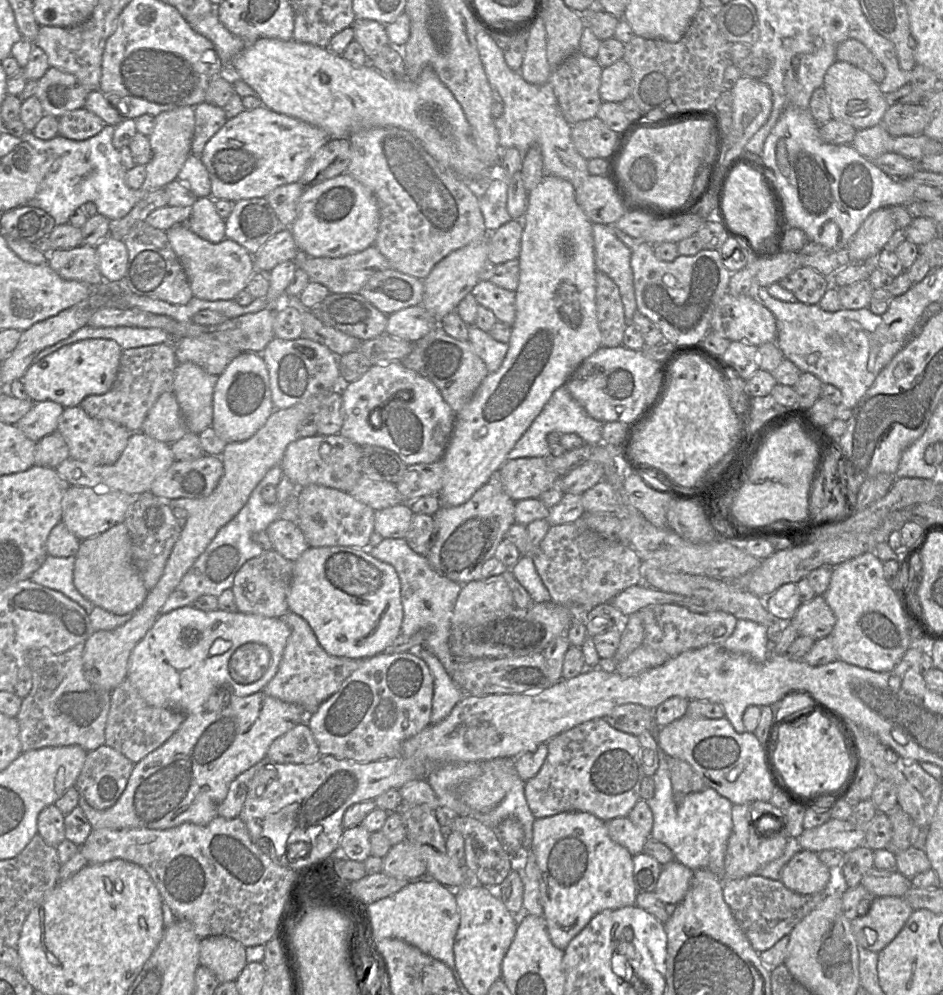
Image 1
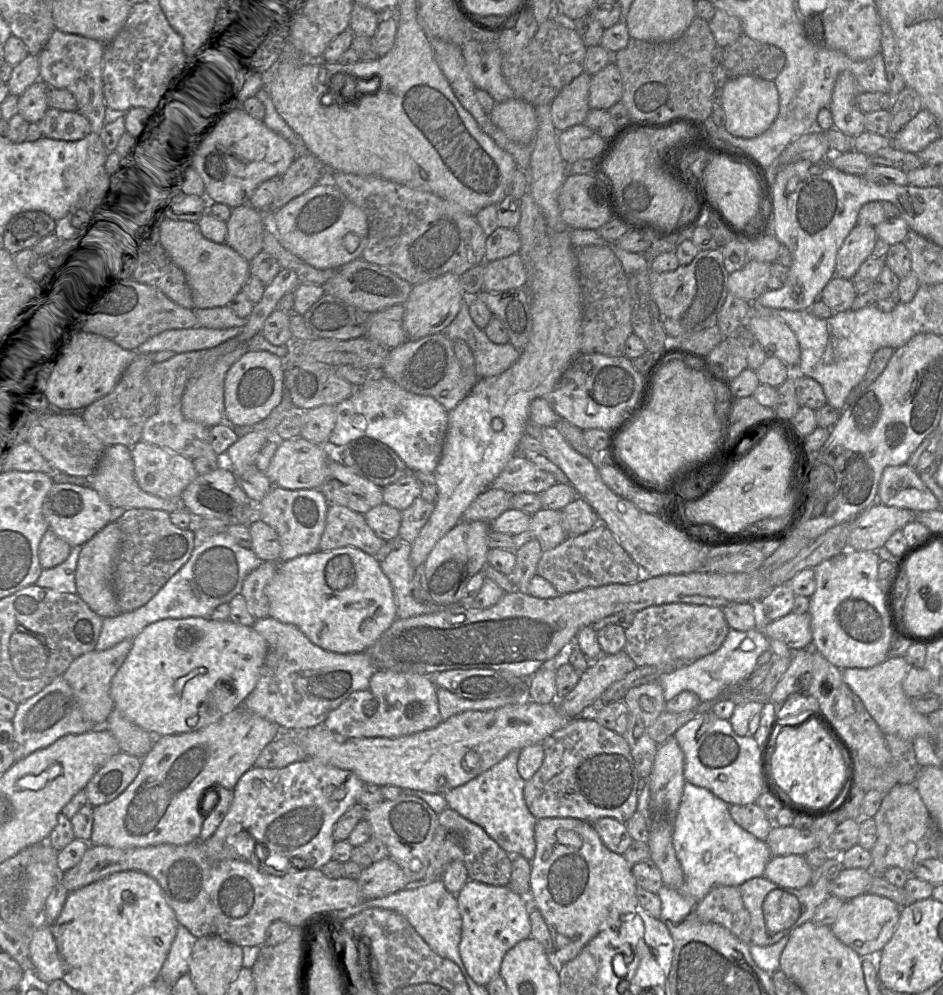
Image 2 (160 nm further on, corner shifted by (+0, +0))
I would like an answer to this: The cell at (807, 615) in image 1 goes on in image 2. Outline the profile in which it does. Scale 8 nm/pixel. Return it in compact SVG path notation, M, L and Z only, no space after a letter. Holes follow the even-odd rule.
M790 612L779 619L767 621L761 629L768 639L782 641L792 651L797 651L811 646L810 621L808 612L803 614Z

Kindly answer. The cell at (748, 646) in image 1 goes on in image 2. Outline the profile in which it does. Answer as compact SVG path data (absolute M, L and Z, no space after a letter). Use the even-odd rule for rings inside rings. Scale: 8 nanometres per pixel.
M729 628L728 634L718 650L697 659L691 665L662 674L657 681L663 689L666 702L683 691L695 693L700 702L715 699L732 699L736 703L768 701L769 697L762 696L759 687L750 690L742 686L744 680L755 670L757 658L768 649L770 649L769 639L761 628L753 628L748 631Z

